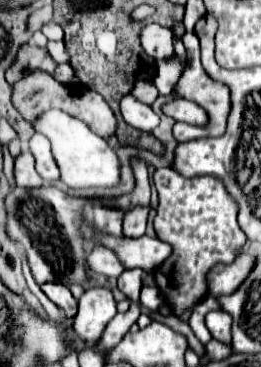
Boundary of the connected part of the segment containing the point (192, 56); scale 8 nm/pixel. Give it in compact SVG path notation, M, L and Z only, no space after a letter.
M187 32L183 36L183 44L185 44L185 50L187 50L187 66L185 66L185 72L175 88L175 92L181 96L181 98L187 98L187 100L193 100L197 104L201 104L209 116L209 124L205 124L203 128L197 128L197 126L189 126L184 122L176 122L173 126L173 136L177 142L187 142L187 140L195 140L195 138L215 138L215 136L223 136L225 134L225 126L227 126L227 116L229 116L229 110L231 110L231 100L229 100L229 88L221 82L215 82L207 76L207 72L203 70L201 66L201 60L199 60L199 40L193 32Z

